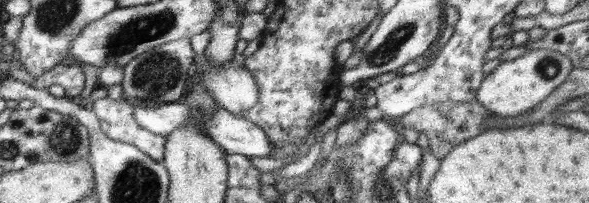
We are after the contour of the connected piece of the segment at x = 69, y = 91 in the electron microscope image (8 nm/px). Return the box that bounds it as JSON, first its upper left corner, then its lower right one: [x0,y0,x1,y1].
[30,65,84,100]

